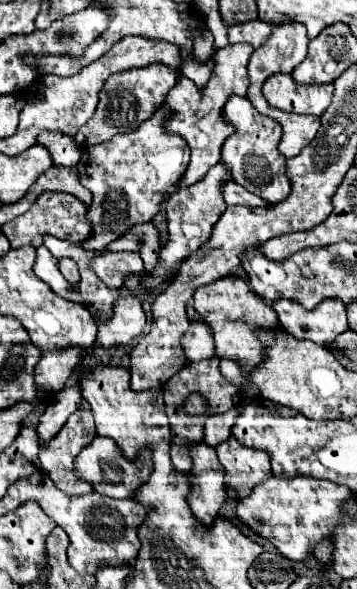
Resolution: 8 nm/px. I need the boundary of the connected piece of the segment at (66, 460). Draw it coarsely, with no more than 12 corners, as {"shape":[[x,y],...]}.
{"shape":[[78,409],[40,447],[42,471],[64,493],[86,495],[74,457],[94,437],[90,409]]}

